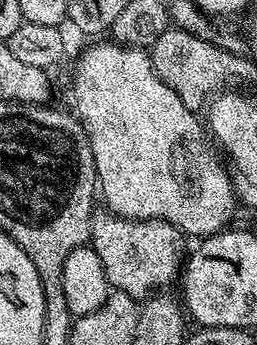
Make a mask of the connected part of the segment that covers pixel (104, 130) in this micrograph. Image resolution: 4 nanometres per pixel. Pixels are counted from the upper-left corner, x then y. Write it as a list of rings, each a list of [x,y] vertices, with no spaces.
[[[95,41],[91,48],[84,53],[79,59],[79,64],[75,67],[75,77],[73,79],[73,99],[75,101],[75,113],[80,123],[85,129],[90,141],[90,148],[93,149],[94,165],[97,185],[103,200],[108,205],[106,207],[112,214],[125,216],[126,219],[159,219],[165,220],[166,223],[173,224],[175,228],[183,232],[186,236],[191,235],[196,239],[204,239],[209,235],[213,235],[218,231],[224,230],[230,223],[229,219],[233,215],[235,203],[237,204],[236,189],[230,172],[226,166],[215,157],[210,147],[205,143],[207,138],[204,126],[194,113],[187,110],[179,95],[167,85],[167,83],[159,79],[153,65],[151,64],[150,54],[142,47],[129,47],[122,43],[114,41],[106,41],[107,43],[99,43],[103,41]]]

